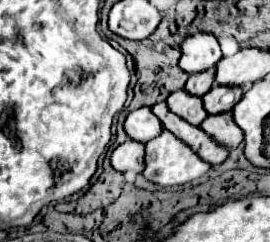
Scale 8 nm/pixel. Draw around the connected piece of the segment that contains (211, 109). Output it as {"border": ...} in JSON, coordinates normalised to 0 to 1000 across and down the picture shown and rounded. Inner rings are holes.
{"border":[[[785,355],[785,372],[748,405],[756,455],[770,471],[852,463],[896,405],[896,364],[881,355]]]}

